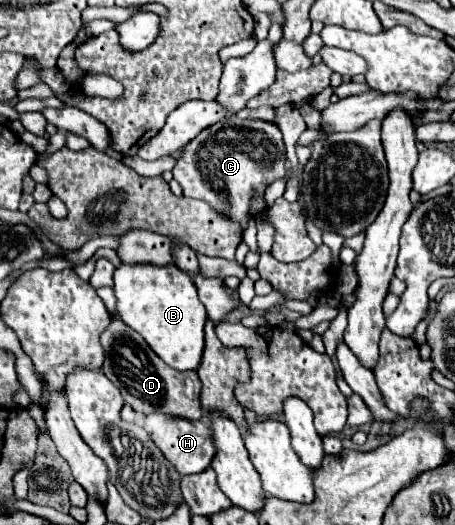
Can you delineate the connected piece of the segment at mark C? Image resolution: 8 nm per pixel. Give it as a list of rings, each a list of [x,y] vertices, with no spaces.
[[[238,116],[226,118],[208,130],[202,130],[190,146],[184,146],[184,158],[174,166],[174,178],[182,186],[184,196],[198,198],[228,214],[246,228],[248,202],[252,190],[266,190],[266,186],[286,174],[286,148],[278,126],[260,120],[240,120]]]

